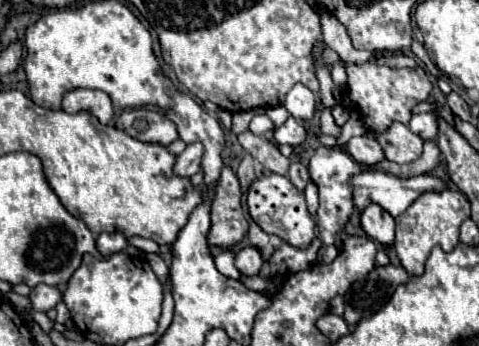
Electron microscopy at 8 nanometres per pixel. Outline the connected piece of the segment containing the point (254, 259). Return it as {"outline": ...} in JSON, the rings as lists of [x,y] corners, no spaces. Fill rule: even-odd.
{"outline":[[[251,246],[241,248],[237,252],[237,256],[235,256],[235,266],[239,268],[239,272],[243,276],[257,276],[259,270],[261,270],[261,264],[263,264],[261,254],[255,248],[251,248]]]}

